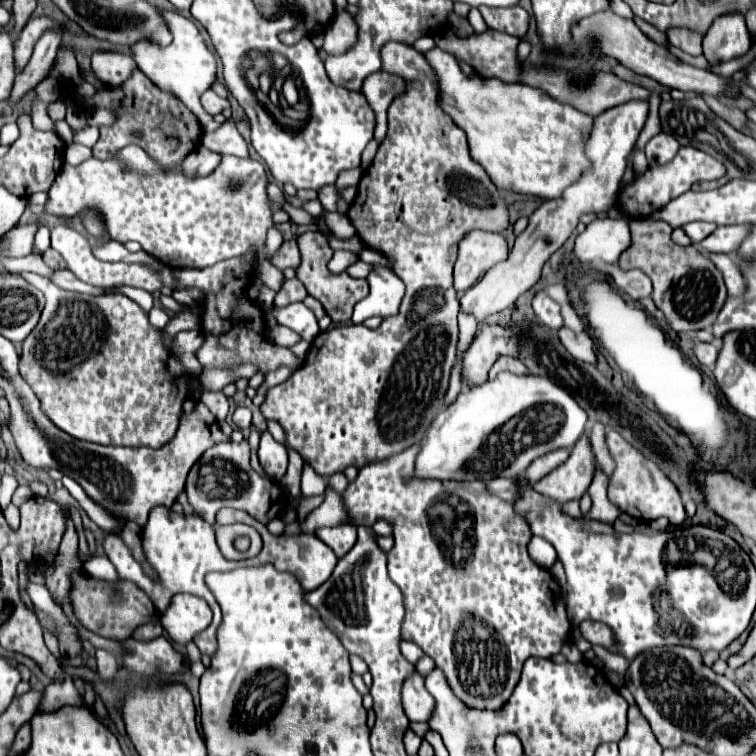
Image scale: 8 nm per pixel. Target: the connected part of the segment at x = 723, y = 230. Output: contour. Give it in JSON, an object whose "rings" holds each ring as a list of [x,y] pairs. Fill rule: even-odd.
{"rings":[[[726,225],[726,227],[716,227],[712,235],[708,235],[704,241],[696,243],[700,251],[708,253],[732,253],[738,249],[742,239],[746,237],[750,225]]]}

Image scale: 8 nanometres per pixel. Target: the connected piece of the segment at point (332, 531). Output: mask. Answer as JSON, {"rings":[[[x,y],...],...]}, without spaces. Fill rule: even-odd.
{"rings":[[[354,525],[322,527],[316,529],[316,537],[322,539],[338,557],[344,557],[356,543],[356,527]]]}

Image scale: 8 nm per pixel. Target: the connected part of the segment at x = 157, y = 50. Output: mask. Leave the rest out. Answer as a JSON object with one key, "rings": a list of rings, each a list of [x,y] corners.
{"rings":[[[164,11],[164,19],[168,21],[168,27],[172,29],[174,41],[168,47],[158,47],[158,45],[150,45],[148,41],[140,41],[140,45],[132,45],[132,53],[134,59],[138,63],[138,69],[152,79],[152,83],[158,89],[164,89],[172,95],[176,95],[176,99],[180,99],[192,113],[194,113],[202,126],[203,131],[213,132],[218,129],[221,124],[217,123],[213,116],[206,113],[200,103],[200,97],[204,91],[208,91],[214,81],[216,81],[216,73],[218,73],[218,59],[216,55],[210,51],[210,47],[206,45],[200,29],[194,25],[194,21],[190,21],[188,17],[174,13],[174,11]]]}

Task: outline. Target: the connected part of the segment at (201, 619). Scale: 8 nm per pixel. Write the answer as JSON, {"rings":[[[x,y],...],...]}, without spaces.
{"rings":[[[174,595],[168,611],[162,615],[162,627],[178,645],[188,645],[196,633],[204,631],[212,621],[208,603],[194,595]]]}

